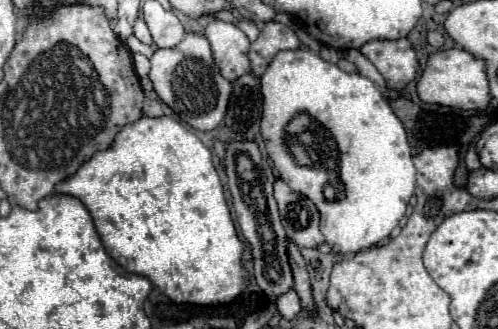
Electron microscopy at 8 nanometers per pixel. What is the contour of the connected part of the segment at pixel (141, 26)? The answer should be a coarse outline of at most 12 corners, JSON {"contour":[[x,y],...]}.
{"contour":[[138,18],[134,26],[134,36],[142,44],[150,46],[148,26],[142,18]]}

